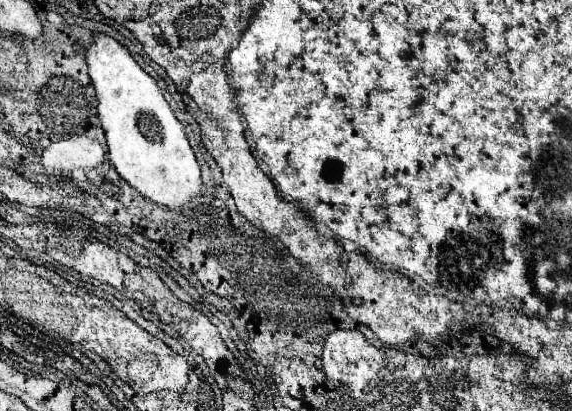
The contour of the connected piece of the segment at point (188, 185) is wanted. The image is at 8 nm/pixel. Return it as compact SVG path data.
M97 34L95 42L87 50L89 76L95 84L97 100L99 100L99 118L105 130L109 158L117 170L117 174L127 180L141 196L145 198L187 198L191 202L203 190L201 166L195 160L195 154L185 136L183 124L173 116L167 100L163 98L157 82L131 58L129 50L121 46L115 38L107 34Z

